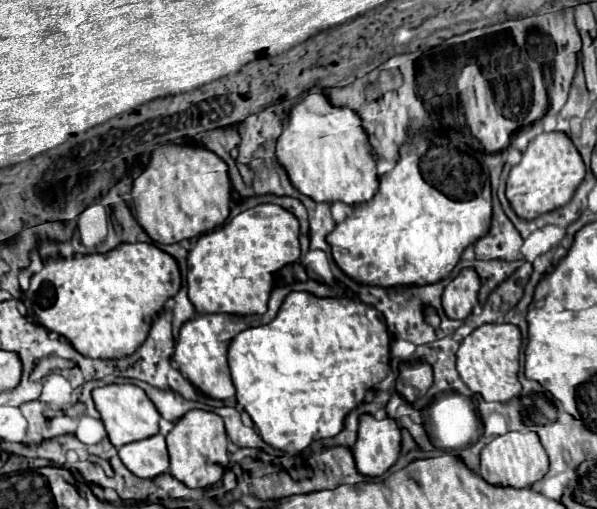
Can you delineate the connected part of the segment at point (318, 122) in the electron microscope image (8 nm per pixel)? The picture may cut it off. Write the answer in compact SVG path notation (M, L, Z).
M310 94L300 104L296 104L290 112L290 120L284 128L284 132L278 138L276 146L278 162L288 172L288 178L292 186L302 192L304 196L312 198L314 202L344 202L344 204L360 204L370 200L378 190L378 174L374 158L370 156L370 144L368 136L360 126L360 118L350 108L336 108L328 102L322 94Z

